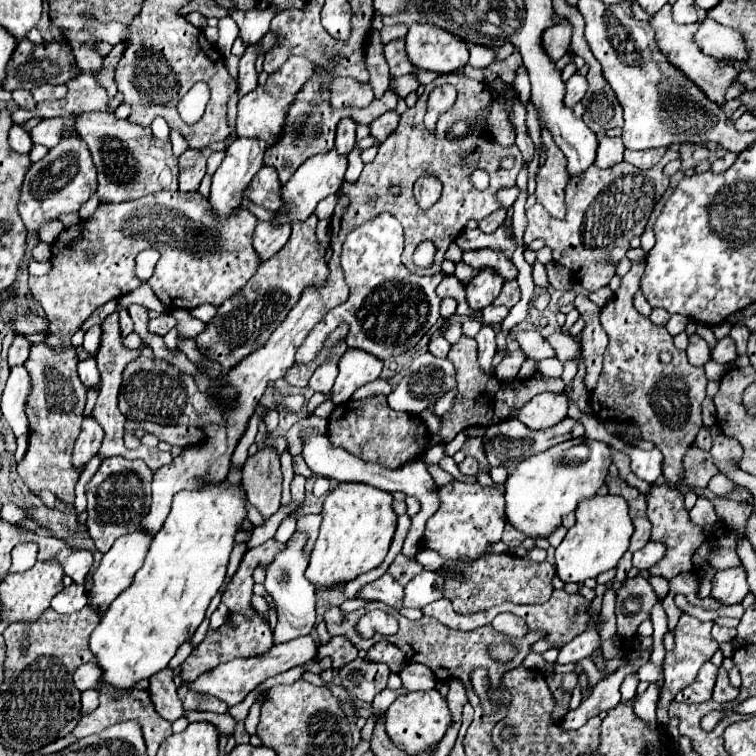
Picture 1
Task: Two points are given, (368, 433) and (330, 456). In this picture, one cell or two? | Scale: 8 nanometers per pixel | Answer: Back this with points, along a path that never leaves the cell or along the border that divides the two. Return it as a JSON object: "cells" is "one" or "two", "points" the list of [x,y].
{"cells":"two","points":[[327,435],[333,447],[346,449],[355,457],[361,458],[362,461],[376,463],[386,467],[386,469],[399,469],[411,461],[422,458]]}

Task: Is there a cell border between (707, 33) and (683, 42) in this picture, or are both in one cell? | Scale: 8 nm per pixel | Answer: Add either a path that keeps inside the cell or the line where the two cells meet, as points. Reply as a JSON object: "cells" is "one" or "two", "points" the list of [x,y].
{"cells":"two","points":[[698,24],[697,32],[694,34],[694,42],[696,42],[697,47],[705,55],[714,57],[716,60],[722,60]]}

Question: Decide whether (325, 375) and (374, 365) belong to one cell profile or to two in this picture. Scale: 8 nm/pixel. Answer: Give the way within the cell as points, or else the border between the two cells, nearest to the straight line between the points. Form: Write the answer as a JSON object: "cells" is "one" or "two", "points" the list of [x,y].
{"cells":"two","points":[[332,392],[335,379],[338,375],[338,362],[340,361],[341,355],[344,353],[344,350],[348,348]]}

